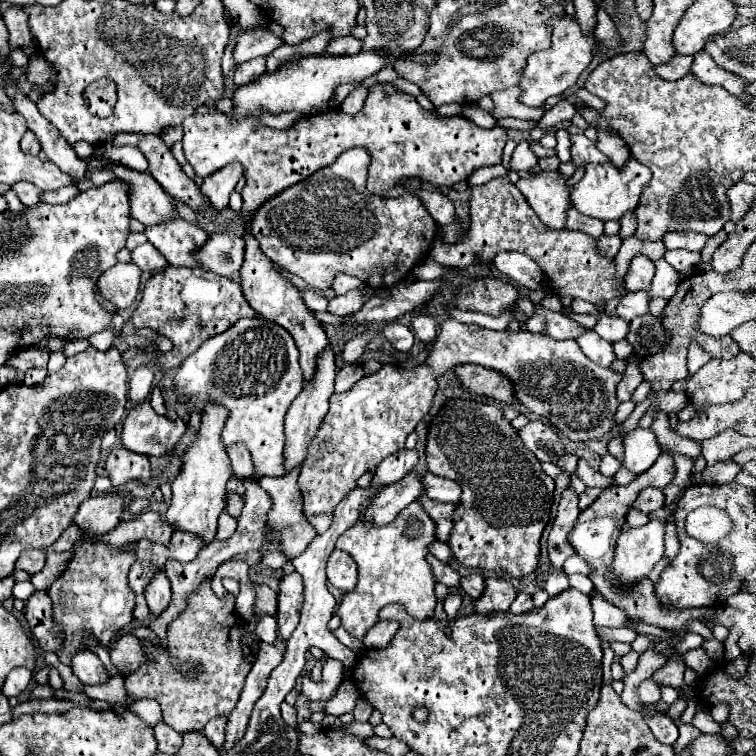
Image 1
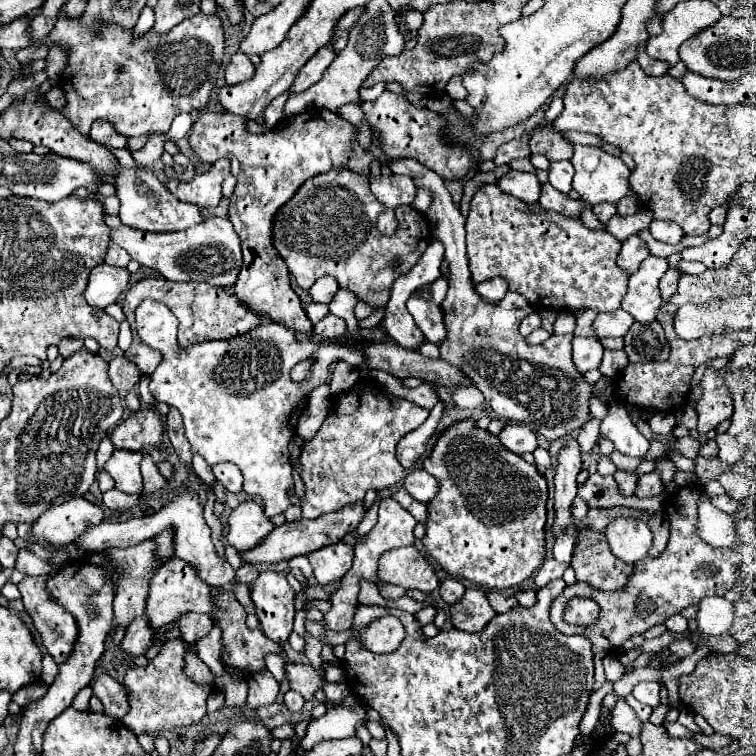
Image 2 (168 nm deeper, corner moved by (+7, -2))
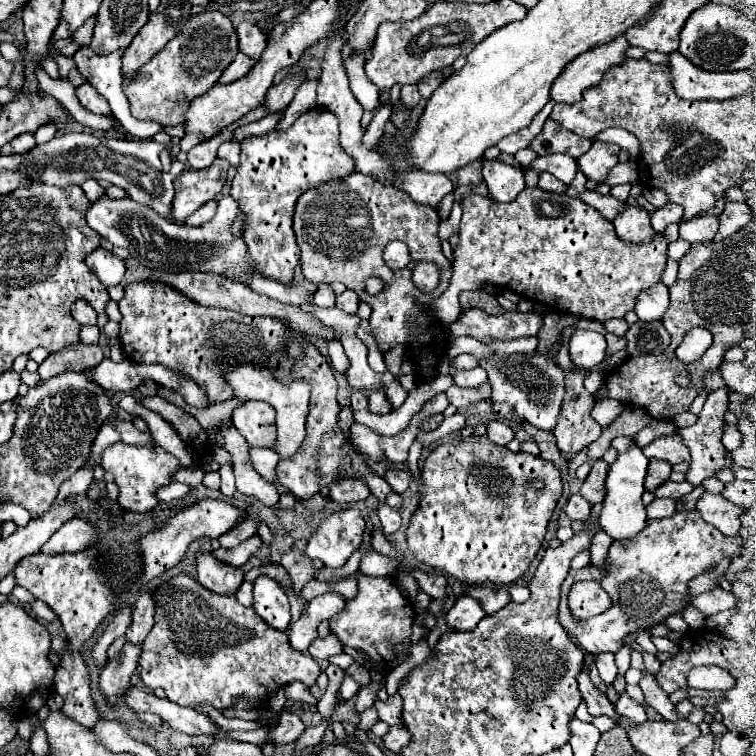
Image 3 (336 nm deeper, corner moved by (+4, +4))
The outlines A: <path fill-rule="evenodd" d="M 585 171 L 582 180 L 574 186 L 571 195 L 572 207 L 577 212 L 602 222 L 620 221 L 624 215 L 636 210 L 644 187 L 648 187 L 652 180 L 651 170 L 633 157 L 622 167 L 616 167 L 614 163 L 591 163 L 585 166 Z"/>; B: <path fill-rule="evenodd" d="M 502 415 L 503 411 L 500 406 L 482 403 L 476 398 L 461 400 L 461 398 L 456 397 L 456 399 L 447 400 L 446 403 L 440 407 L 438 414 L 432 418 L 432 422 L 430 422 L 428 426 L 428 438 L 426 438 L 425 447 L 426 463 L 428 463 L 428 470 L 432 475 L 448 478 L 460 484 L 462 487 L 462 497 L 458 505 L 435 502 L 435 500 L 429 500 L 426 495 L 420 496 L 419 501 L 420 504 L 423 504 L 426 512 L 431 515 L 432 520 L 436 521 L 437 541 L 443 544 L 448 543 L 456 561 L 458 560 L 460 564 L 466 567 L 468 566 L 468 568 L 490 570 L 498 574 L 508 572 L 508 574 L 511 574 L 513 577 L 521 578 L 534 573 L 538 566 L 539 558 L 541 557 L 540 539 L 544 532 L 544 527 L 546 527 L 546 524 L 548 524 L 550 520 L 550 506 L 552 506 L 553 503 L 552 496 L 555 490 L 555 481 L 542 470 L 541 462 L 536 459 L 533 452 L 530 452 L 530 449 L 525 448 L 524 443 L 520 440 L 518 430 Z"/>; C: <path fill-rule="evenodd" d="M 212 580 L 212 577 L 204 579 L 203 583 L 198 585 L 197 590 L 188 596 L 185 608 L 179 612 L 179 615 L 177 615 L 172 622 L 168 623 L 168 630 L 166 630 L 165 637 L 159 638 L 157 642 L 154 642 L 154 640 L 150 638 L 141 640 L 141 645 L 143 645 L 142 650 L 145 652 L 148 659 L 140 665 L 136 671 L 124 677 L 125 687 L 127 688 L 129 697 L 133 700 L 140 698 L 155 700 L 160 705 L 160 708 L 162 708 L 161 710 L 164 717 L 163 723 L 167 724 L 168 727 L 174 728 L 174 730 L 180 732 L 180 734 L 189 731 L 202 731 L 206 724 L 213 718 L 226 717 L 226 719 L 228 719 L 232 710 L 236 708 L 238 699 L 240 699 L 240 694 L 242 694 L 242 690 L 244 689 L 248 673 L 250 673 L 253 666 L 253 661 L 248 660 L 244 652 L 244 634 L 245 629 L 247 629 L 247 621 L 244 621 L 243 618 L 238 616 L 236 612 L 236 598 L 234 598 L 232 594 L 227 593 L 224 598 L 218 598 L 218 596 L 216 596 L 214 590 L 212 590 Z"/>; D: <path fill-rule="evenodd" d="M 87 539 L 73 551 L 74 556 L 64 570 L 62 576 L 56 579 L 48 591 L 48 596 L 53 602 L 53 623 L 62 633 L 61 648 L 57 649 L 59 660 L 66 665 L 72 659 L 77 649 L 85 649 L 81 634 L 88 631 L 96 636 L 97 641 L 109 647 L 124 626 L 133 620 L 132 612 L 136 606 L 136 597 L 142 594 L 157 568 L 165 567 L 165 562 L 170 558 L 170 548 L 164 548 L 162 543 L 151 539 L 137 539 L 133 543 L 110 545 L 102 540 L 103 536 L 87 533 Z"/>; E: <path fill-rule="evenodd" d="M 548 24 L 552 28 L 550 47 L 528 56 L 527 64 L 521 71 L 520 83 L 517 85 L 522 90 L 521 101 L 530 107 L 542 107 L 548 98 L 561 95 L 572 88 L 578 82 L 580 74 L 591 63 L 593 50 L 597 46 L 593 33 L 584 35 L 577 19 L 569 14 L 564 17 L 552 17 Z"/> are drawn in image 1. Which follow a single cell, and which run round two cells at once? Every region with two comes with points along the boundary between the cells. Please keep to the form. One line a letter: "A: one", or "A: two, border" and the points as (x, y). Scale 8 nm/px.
A: one
B: two, border (457, 505), (452, 515), (453, 526), (448, 542)
C: one
D: two, border (132, 543), (135, 559), (128, 570), (128, 584), (137, 594)
E: one

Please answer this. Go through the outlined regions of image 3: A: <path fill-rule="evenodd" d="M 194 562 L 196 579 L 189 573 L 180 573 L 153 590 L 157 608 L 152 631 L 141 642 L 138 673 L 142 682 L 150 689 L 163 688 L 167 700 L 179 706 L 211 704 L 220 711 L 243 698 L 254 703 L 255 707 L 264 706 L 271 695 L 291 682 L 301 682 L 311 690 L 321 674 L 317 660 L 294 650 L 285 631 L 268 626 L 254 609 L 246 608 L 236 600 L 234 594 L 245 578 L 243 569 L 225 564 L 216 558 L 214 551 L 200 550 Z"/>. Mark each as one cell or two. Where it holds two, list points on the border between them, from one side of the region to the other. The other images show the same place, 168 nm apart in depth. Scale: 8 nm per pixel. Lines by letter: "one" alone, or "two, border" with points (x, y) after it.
A: two, border (196, 578), (198, 582), (211, 591), (233, 595)

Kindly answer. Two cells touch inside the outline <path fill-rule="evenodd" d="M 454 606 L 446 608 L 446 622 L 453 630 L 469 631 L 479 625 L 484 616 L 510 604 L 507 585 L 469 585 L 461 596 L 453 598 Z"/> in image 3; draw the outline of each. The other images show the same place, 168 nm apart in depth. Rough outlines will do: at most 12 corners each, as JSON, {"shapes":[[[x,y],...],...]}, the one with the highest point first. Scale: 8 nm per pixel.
{"shapes":[[[469,585],[486,615],[511,602],[507,585]],[[465,593],[446,608],[446,622],[453,630],[469,631],[486,612],[480,601]]]}

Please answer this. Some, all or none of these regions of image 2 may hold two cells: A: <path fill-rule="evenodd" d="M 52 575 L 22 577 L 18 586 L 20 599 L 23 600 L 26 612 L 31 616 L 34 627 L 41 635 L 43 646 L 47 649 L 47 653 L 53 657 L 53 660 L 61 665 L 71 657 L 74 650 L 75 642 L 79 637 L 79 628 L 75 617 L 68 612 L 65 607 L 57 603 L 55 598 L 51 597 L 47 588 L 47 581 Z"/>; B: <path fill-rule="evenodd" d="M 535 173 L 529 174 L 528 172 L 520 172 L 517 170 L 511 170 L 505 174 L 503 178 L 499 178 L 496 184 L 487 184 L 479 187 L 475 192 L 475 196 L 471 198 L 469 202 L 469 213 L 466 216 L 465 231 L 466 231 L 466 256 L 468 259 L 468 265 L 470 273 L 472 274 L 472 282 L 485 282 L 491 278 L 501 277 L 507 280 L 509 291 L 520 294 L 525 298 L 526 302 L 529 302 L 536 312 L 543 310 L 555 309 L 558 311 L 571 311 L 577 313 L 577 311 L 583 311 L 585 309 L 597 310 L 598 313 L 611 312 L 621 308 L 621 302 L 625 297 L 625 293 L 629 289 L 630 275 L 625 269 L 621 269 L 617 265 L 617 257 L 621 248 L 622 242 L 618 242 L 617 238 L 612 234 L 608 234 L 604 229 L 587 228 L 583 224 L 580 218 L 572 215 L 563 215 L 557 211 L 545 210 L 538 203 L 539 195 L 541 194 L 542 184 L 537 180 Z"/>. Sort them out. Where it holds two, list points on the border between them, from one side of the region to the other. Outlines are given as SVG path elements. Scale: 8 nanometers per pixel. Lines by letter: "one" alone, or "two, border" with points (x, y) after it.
A: one
B: two, border (496, 184), (502, 192), (513, 195), (523, 201), (537, 203)

